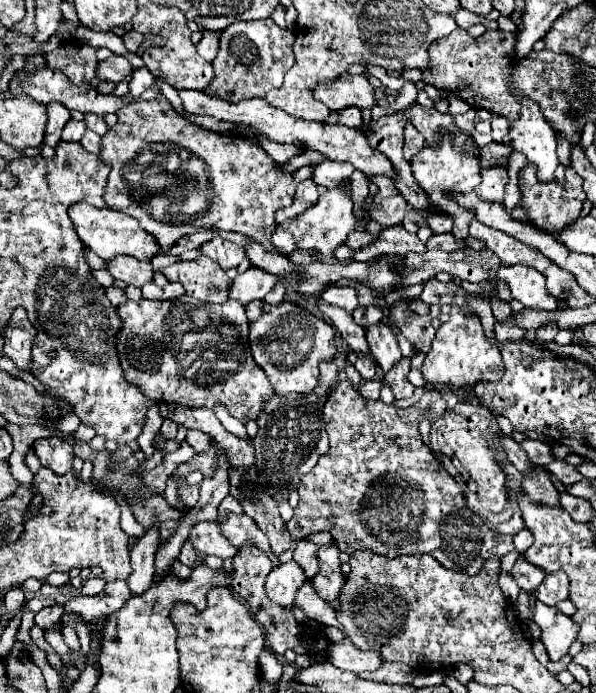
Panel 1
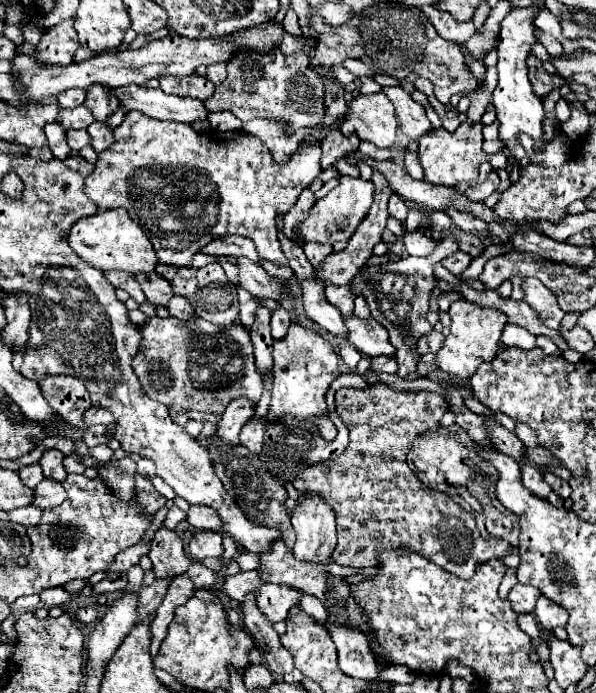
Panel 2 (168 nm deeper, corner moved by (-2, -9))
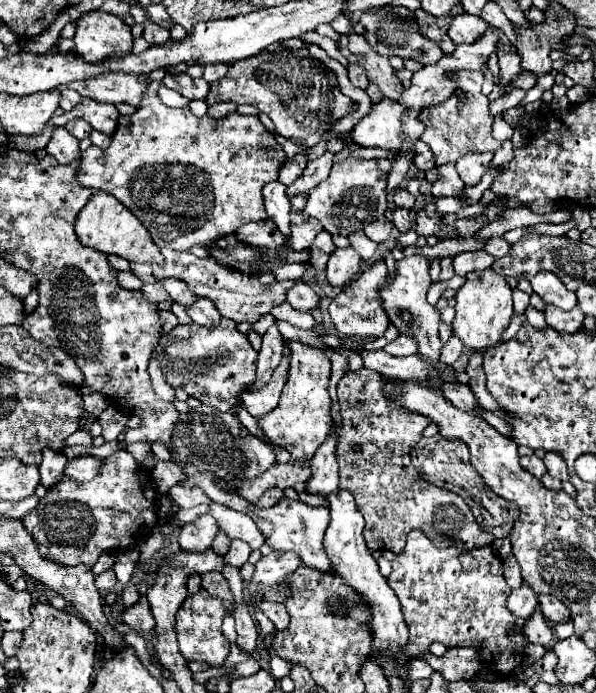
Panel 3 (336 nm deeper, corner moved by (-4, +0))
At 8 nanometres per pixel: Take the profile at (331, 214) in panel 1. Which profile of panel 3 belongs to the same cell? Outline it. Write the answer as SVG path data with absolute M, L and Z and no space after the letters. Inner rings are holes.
M348 158L342 162L334 162L330 176L308 192L308 204L304 212L320 220L326 232L350 236L352 232L364 230L368 224L386 214L386 178L388 174L376 166L376 160Z

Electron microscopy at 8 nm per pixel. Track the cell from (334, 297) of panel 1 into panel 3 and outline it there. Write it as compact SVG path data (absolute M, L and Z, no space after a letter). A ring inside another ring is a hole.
M336 248L330 254L326 276L330 286L342 290L348 282L352 282L360 268L360 254L354 248Z

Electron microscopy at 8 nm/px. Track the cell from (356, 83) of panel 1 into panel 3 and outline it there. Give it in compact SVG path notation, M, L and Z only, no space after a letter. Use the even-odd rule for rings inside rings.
M390 98L374 104L370 114L354 126L352 138L364 148L400 150L402 146L402 104Z

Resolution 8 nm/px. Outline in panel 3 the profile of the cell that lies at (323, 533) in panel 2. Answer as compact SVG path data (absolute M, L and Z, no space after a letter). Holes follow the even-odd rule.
M332 426L330 438L316 450L312 458L312 476L308 482L308 490L314 494L328 496L338 490L338 462L336 462L336 428Z

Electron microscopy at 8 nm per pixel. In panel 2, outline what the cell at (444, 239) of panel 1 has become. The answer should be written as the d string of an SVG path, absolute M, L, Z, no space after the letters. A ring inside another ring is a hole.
M414 231L414 233L406 233L404 235L404 247L406 247L406 251L410 255L424 257L424 255L432 255L434 253L434 249L438 247L438 241L426 237L420 231Z

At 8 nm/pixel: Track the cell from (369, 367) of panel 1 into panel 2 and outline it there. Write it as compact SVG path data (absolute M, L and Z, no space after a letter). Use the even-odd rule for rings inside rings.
M380 355L380 357L376 357L376 359L370 361L370 371L376 373L376 375L378 373L396 373L396 369L398 369L398 365L396 365L394 357Z

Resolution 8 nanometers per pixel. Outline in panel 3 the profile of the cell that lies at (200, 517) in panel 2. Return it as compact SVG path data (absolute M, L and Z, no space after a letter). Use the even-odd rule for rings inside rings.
M212 504L210 514L216 518L218 526L226 532L226 536L230 540L234 540L234 538L244 540L254 550L266 542L266 536L256 528L256 524L252 522L250 516L236 512L236 510L230 510L222 504Z

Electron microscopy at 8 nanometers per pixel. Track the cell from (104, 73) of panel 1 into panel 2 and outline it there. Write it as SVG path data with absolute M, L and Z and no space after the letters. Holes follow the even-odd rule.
M96 83L96 87L92 87L92 91L88 89L88 97L84 101L84 105L94 113L96 121L106 121L108 115L112 115L118 107L120 101L116 99L116 95L112 95L112 87L100 87L100 83Z

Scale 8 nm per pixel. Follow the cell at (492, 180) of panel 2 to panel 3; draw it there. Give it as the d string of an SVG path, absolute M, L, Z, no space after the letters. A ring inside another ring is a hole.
M492 152L486 154L466 154L456 162L456 170L466 186L476 186L480 178L486 174L488 164L492 160Z

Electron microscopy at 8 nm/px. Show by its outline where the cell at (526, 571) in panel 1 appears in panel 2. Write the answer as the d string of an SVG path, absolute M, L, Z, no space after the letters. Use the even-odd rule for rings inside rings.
M516 583L508 595L510 603L512 603L512 609L516 613L532 613L534 611L534 605L536 605L536 599L540 597L540 591L532 585L522 585L522 583Z

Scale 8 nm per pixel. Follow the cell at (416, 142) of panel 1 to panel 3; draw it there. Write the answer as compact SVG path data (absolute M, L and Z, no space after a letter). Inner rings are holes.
M418 140L416 142L416 158L414 158L414 166L422 172L430 170L430 168L436 168L436 162L434 162L434 154L430 154L430 148Z

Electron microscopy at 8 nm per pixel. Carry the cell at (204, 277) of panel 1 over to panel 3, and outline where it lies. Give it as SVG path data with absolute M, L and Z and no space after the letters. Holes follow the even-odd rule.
M164 250L164 264L152 264L152 274L156 280L162 278L178 278L184 280L190 290L202 298L212 300L220 314L224 318L238 322L248 322L256 324L264 314L270 314L274 306L280 306L286 302L286 290L294 286L294 280L284 280L284 282L274 282L274 284L262 284L256 278L250 278L248 274L230 270L214 262L214 258L196 258L190 252L174 252L174 250Z

